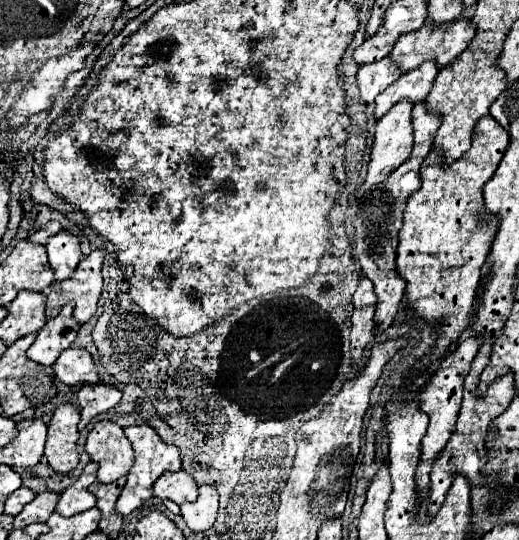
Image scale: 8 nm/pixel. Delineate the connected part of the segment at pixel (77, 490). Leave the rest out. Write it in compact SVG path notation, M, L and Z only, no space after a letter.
M90 461L84 467L82 475L60 495L58 505L56 505L56 513L64 515L64 517L72 517L72 515L82 513L82 511L96 505L94 495L90 495L90 491L88 491L88 485L96 481L96 471L98 471L98 465L94 461Z

